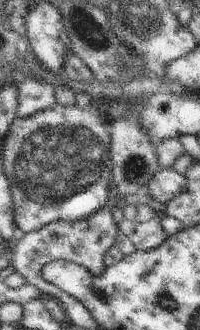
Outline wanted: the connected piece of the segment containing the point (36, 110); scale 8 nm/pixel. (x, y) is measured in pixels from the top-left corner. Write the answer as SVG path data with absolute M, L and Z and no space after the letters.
M29 77L21 87L18 116L29 119L43 111L53 109L57 103L57 87L45 79Z

